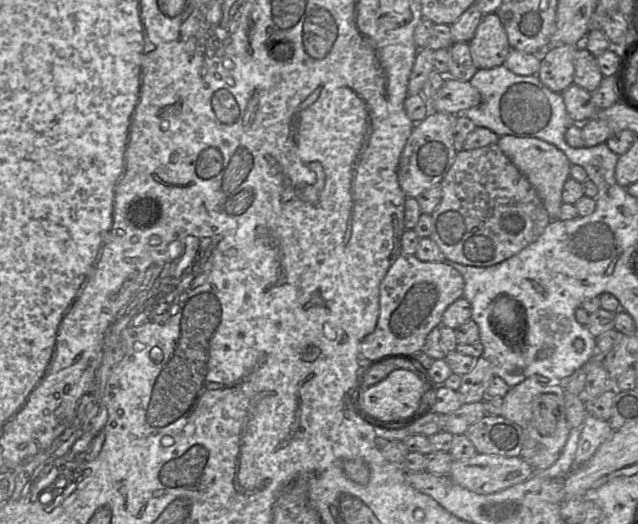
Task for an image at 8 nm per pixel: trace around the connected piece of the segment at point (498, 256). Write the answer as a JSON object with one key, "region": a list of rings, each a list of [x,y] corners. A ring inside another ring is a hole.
{"region":[[[497,144],[458,151],[440,186],[442,198],[431,214],[432,233],[429,238],[437,244],[447,260],[459,264],[489,267],[501,263],[536,241],[551,222],[534,187]]]}

